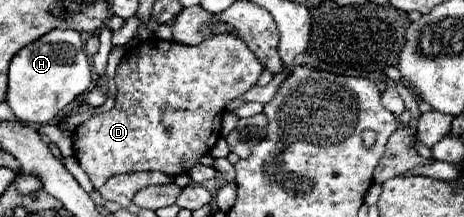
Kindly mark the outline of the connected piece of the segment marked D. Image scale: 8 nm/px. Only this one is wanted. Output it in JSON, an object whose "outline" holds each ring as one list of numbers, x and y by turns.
{"outline":[[229,34,207,38,197,46,165,42,159,38,139,42,135,48,127,50,117,66,115,106,101,116,93,116,75,130,75,158,95,188,101,188,111,176,123,172,157,170,169,176,187,174,195,166,197,158,207,154,221,138,221,118,227,104,255,86,261,72,261,62,253,52,249,52,245,42]]}

